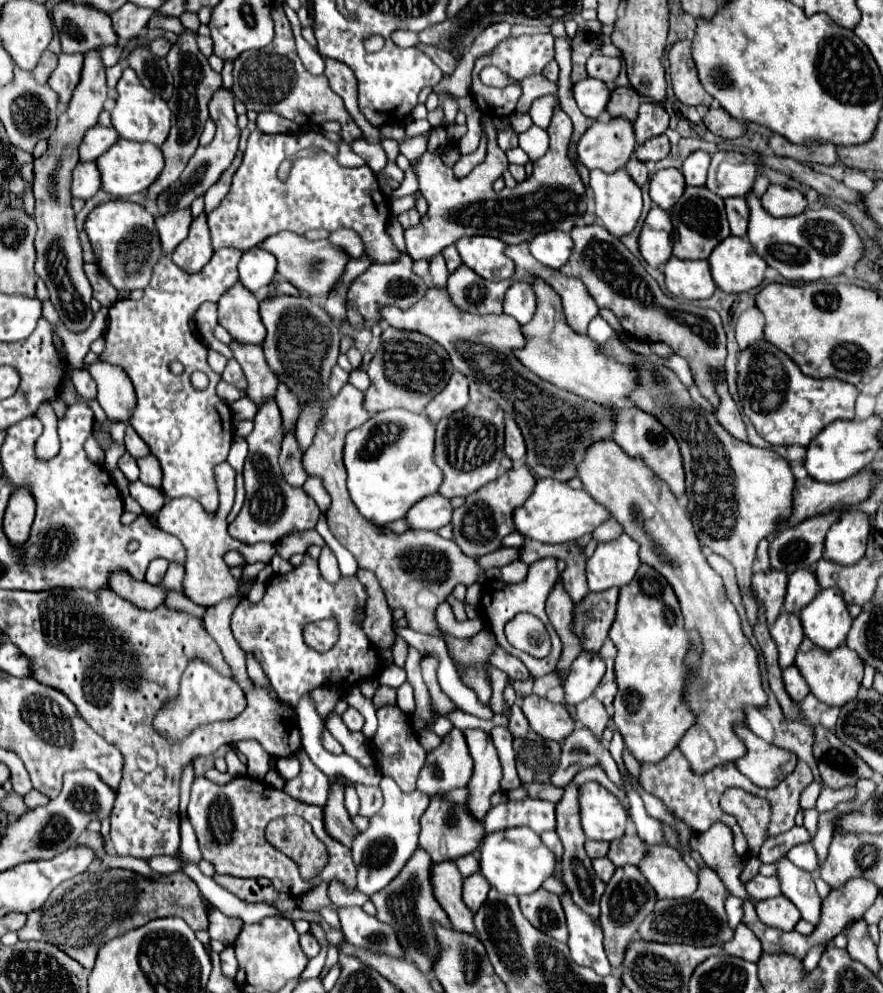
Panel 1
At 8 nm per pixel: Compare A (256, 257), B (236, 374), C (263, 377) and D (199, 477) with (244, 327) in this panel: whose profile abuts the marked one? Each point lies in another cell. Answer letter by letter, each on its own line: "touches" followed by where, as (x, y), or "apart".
A: touches (244, 288)
B: apart
C: touches (245, 343)
D: touches (227, 291)

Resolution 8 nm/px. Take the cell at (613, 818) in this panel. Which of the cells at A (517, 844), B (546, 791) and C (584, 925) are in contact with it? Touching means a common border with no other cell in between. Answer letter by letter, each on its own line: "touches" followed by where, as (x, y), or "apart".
A: apart
B: apart
C: apart

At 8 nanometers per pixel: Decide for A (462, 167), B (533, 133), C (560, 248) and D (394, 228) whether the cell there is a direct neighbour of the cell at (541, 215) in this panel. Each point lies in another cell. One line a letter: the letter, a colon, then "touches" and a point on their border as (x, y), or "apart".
A: touches (474, 166)
B: touches (547, 147)
C: touches (549, 230)
D: touches (405, 242)

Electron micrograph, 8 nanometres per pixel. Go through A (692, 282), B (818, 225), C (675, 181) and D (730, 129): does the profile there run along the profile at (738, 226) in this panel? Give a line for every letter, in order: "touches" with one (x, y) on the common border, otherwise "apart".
A: apart
B: touches (749, 215)
C: apart
D: apart

